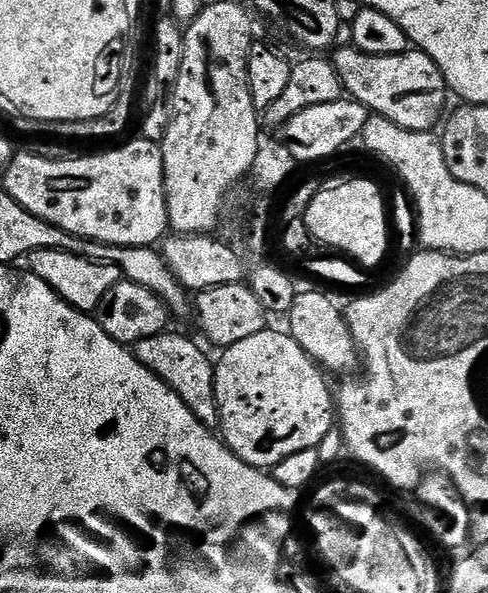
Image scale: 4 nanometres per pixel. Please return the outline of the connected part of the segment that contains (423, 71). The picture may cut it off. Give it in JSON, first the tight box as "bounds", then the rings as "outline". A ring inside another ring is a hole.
{"bounds":[331,44,449,132],"outline":[[[349,44],[344,46],[338,47],[331,59],[348,97],[407,131],[429,132],[440,123],[449,91],[442,72],[427,53],[413,48],[397,56],[370,56]]]}

